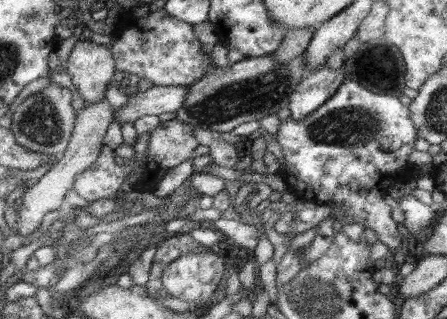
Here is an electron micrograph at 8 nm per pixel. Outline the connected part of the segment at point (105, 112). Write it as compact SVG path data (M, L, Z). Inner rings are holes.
M107 100L89 104L77 112L75 127L72 131L72 138L69 139L67 150L59 157L58 162L49 169L45 175L37 179L37 183L31 186L25 195L23 195L23 203L16 206L17 209L17 225L16 229L21 236L31 236L35 230L41 226L45 214L58 209L65 202L65 194L71 190L71 186L75 182L75 178L85 172L87 168L91 168L102 151L105 148L102 144L103 137L108 127L113 122L113 108Z

